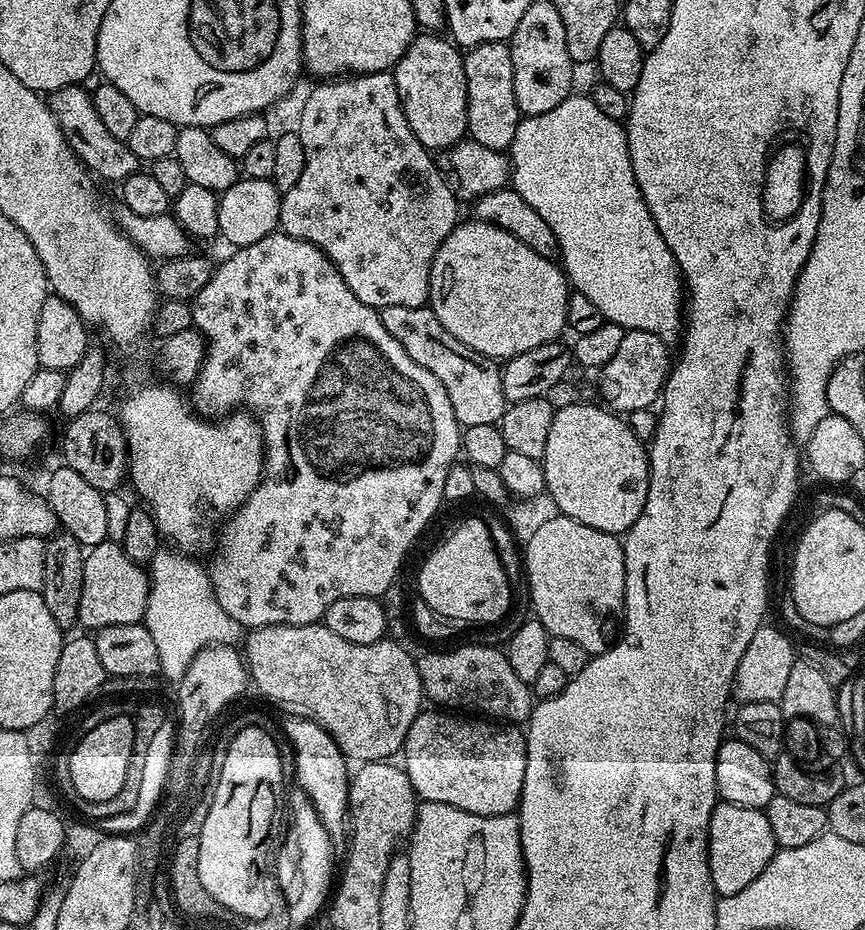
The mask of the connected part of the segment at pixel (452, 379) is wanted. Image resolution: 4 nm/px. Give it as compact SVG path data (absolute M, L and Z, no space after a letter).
M386 306L379 309L382 326L398 338L402 350L418 362L446 390L446 398L450 398L450 406L454 410L454 418L459 422L461 429L470 426L499 425L504 409L510 401L502 390L502 368L491 356L478 354L478 350L470 350L466 342L458 342L442 322L438 322L438 314L434 314L431 307L415 308L414 306Z

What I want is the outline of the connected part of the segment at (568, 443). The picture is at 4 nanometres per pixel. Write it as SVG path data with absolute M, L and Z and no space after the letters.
M595 403L566 406L564 409L555 409L550 422L550 434L546 437L546 454L542 461L544 466L544 486L547 495L552 495L552 500L557 504L559 511L563 515L569 516L571 520L582 522L586 526L594 526L594 530L602 530L613 534L627 533L629 528L634 526L634 522L642 514L646 506L646 494L648 493L648 452L645 445L630 430L627 419L621 418L617 413L609 411L604 406L598 406Z

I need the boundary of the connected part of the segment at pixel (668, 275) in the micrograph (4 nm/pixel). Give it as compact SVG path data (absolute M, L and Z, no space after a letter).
M570 95L562 102L558 102L558 106L554 106L554 110L546 110L546 114L524 116L521 119L518 130L514 130L514 142L510 149L510 187L518 194L522 194L522 198L526 198L526 202L530 202L530 206L534 206L534 210L538 210L540 217L545 220L546 226L550 226L550 230L554 230L554 238L558 238L560 247L558 260L562 265L564 275L568 277L569 285L575 291L586 294L586 298L590 298L590 302L594 302L594 306L598 306L598 310L602 310L605 321L612 321L625 330L652 331L658 338L667 342L672 342L675 336L677 339L681 335L682 313L686 308L686 289L682 283L680 268L676 265L676 259L672 257L672 252L666 246L666 242L642 198L638 182L634 178L634 166L630 162L628 153L628 133L625 125L614 118L606 118L606 114L602 114L602 110L598 110L598 106L592 101L591 95Z

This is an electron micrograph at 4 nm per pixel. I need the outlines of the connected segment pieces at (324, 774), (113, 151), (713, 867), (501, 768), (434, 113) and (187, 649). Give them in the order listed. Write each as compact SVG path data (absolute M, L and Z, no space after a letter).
M296 714L289 715L287 718L289 720L284 720L282 725L292 744L295 783L309 796L326 834L332 839L333 849L343 849L350 831L348 826L349 761L340 752L340 747L336 745L334 738L330 738L326 729L321 728L315 720L301 718Z
M73 86L51 93L52 113L72 152L84 163L89 173L96 178L101 176L104 180L113 180L113 185L119 186L123 180L130 178L130 174L141 171L142 161L134 154L134 150L130 150L127 140L114 138L114 134L106 130L102 118L98 118L98 110L94 110L91 95L84 90L83 87Z
M717 803L708 827L708 861L710 878L714 882L717 897L733 896L738 890L750 886L778 851L770 822L759 808L747 808L737 804Z
M422 710L406 734L402 749L402 767L414 786L421 801L442 802L446 806L458 806L479 816L507 816L520 806L522 782L526 778L528 741L519 727L491 719L469 718L464 714L453 714L448 710Z
M420 34L397 62L394 75L398 98L410 130L429 150L447 150L465 139L468 130L466 70L461 49L440 34Z
M161 546L150 563L150 587L143 625L150 630L158 650L159 675L179 682L184 679L190 662L211 644L235 645L242 636L242 626L218 606L205 565L172 546Z

